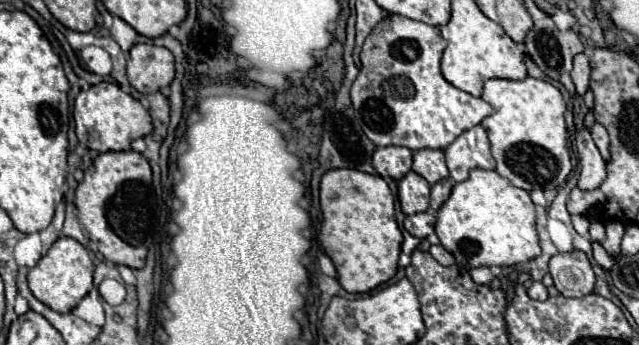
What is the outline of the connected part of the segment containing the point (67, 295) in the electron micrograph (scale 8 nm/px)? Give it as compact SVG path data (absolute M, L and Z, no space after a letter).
M59 237L45 253L45 257L41 257L41 261L33 269L29 269L27 281L29 281L29 289L41 303L45 303L57 313L69 313L91 291L93 269L95 269L93 261L79 241L71 237Z

